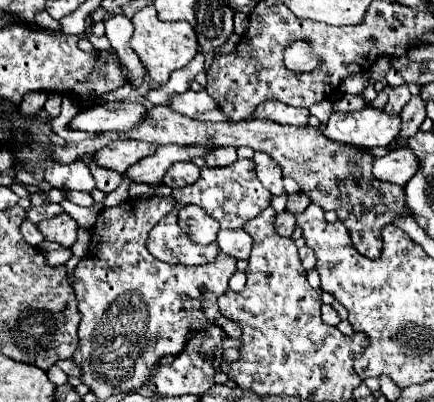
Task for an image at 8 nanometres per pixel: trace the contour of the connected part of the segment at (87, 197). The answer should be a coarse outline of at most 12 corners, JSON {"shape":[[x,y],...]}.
{"shape":[[77,190],[67,194],[73,204],[91,208],[93,198]]}

